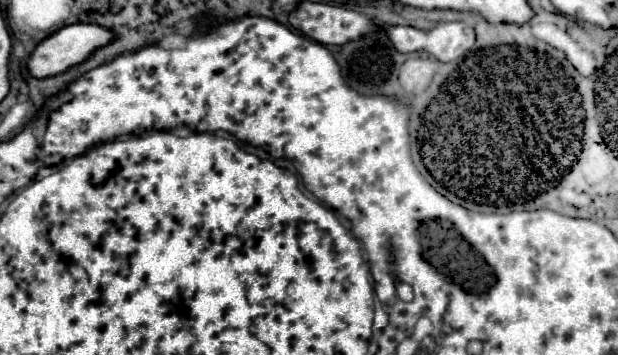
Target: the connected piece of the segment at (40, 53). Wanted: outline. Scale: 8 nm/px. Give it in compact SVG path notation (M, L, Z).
M72 24L72 26L64 26L62 30L54 32L52 36L48 36L44 42L40 42L34 48L34 52L32 52L30 60L28 60L28 70L36 78L48 78L48 76L64 74L72 66L78 66L86 58L90 58L98 48L108 46L112 40L114 40L114 32L110 28L106 28L106 26L100 26L100 24Z

